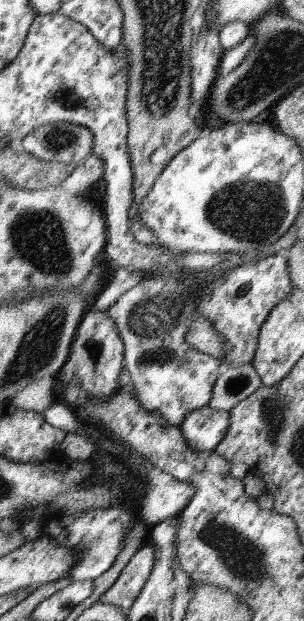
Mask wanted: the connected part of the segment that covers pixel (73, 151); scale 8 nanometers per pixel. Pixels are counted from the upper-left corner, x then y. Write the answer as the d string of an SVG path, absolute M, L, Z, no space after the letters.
M59 122L34 127L19 147L40 160L74 165L91 153L92 143L92 133L86 127Z

